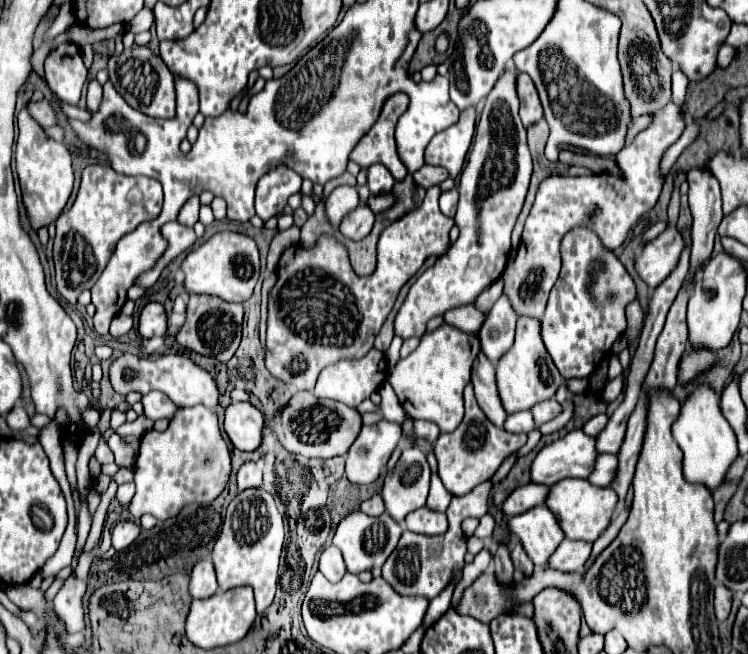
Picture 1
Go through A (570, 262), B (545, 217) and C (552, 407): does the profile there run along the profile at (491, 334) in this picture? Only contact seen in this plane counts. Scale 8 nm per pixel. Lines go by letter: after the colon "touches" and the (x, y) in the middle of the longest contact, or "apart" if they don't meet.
A: apart
B: touches (511, 303)
C: apart

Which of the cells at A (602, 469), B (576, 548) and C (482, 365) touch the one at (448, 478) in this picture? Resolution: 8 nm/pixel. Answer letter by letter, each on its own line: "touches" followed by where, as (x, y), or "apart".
A: apart
B: apart
C: touches (481, 409)

